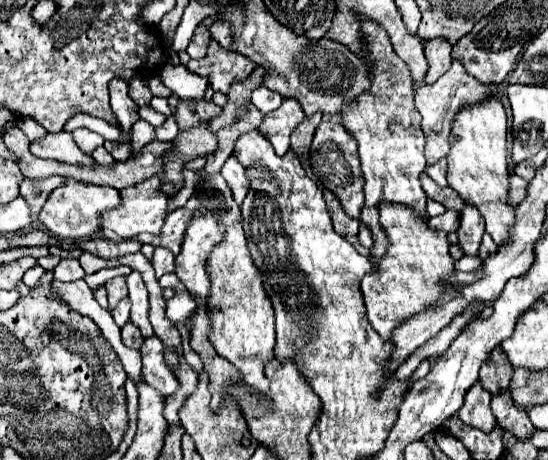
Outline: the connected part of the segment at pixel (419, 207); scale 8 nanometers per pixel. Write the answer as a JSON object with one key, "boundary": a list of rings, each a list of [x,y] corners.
{"boundary":[[[364,21],[364,35],[368,43],[368,51],[376,61],[376,69],[370,71],[372,87],[362,93],[356,103],[350,103],[340,117],[340,123],[358,139],[358,155],[362,161],[364,173],[364,195],[366,203],[360,215],[360,221],[368,225],[374,245],[372,245],[372,263],[380,261],[386,253],[388,239],[384,237],[384,229],[380,229],[380,203],[402,203],[408,205],[416,215],[426,215],[426,193],[420,185],[420,173],[426,167],[424,147],[426,137],[420,127],[420,113],[414,107],[414,85],[410,79],[410,71],[394,53],[388,35],[372,21]]]}

